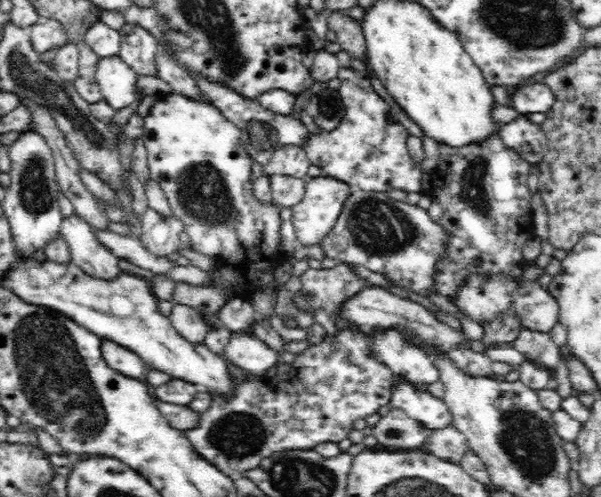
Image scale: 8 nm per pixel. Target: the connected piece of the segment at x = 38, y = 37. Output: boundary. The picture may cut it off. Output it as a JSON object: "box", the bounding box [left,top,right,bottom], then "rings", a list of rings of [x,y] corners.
{"box":[28,18,70,52],"rings":[[[42,18],[28,26],[33,47],[41,52],[51,48],[59,48],[70,41],[69,31],[64,23],[56,18]]]}

